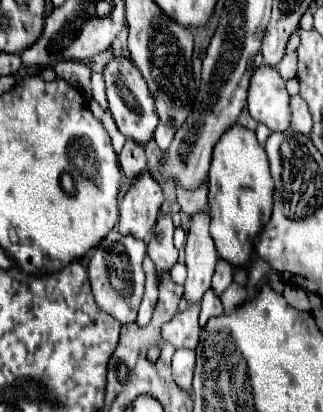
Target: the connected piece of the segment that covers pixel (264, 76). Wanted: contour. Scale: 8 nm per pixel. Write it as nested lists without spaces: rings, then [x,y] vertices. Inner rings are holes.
[[[261,65],[253,71],[247,109],[257,123],[265,123],[271,131],[285,131],[289,127],[289,93],[275,67]]]

